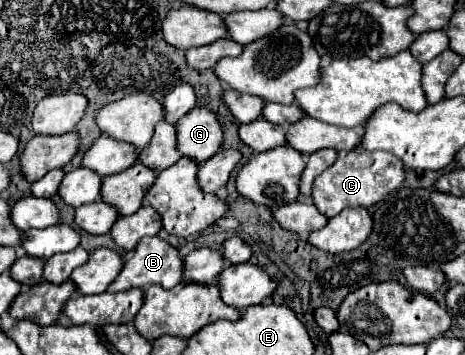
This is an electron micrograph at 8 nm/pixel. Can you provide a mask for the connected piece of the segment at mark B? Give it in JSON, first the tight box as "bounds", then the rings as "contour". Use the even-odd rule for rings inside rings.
{"bounds":[108,237,182,293],"contour":[[[142,237],[134,247],[134,251],[128,255],[122,271],[112,281],[108,291],[118,293],[132,287],[144,287],[144,285],[160,285],[164,289],[172,289],[180,281],[182,281],[182,255],[178,253],[178,249],[162,241],[160,237]]]}

